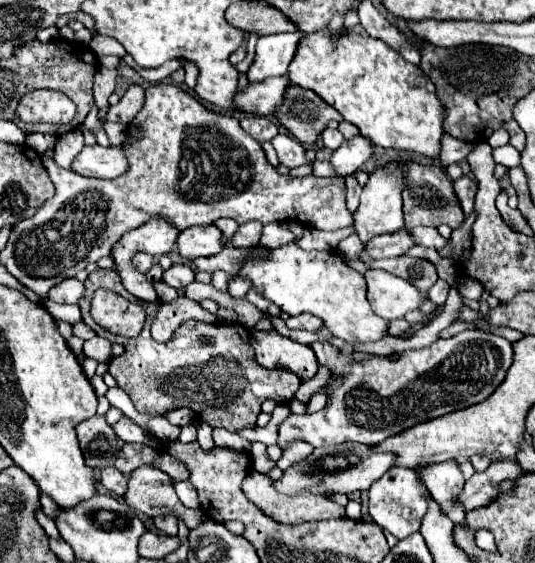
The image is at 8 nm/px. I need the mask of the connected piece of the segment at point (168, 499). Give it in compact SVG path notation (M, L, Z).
M136 468L130 474L128 490L124 494L126 504L132 510L142 512L150 518L156 518L160 514L174 514L184 518L190 530L198 528L204 522L204 516L200 514L200 510L184 508L184 504L172 488L172 480L168 482L168 478L170 476L158 468Z

